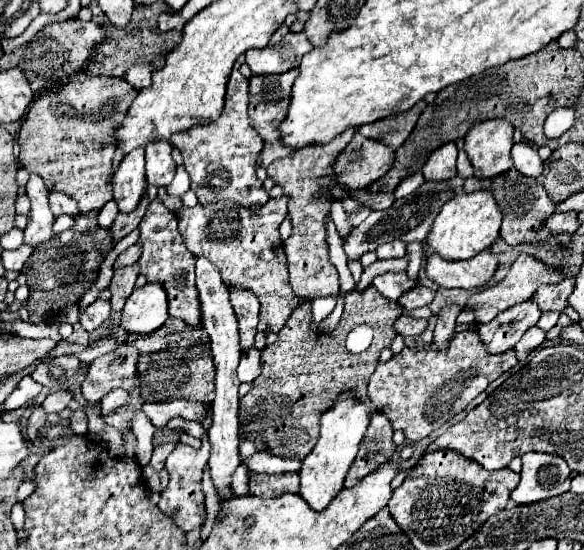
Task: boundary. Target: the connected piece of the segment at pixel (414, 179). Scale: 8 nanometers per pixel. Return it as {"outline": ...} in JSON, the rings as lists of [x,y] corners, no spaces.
{"outline":[[[416,173],[416,175],[404,179],[404,181],[398,185],[398,189],[394,191],[396,199],[400,199],[404,197],[404,195],[411,195],[422,183],[424,183],[424,177],[422,177],[420,173]]]}

